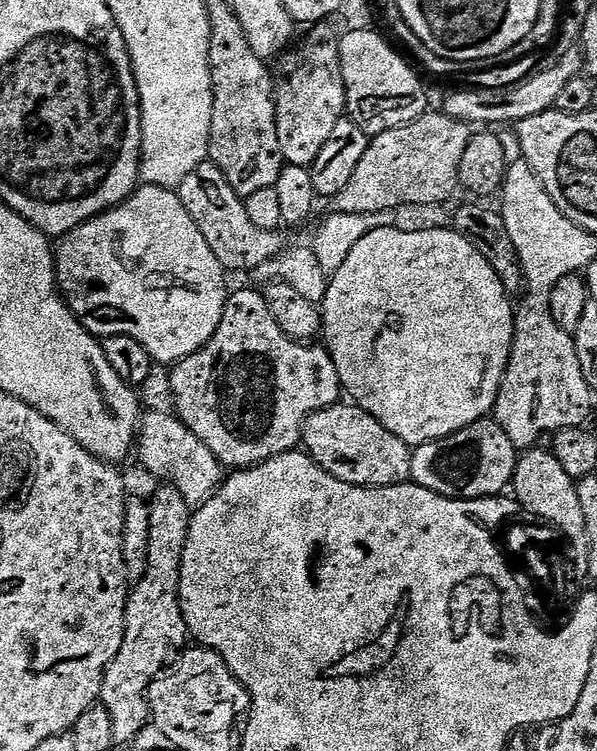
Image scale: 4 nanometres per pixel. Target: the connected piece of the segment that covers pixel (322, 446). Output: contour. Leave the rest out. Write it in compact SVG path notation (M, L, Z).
M332 407L310 416L302 432L303 447L324 471L357 486L388 486L393 483L394 477L388 473L388 443L388 431L380 424L365 434L359 434L349 423L338 422Z

